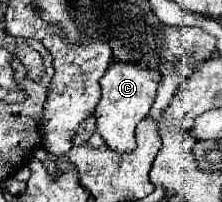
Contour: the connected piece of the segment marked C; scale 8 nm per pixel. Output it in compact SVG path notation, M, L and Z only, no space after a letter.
M112 62L108 70L104 72L100 86L102 86L102 100L96 106L96 130L102 134L104 142L118 152L130 152L136 148L134 142L134 128L136 124L148 116L154 98L156 98L156 88L160 82L160 72L146 68L142 64L134 62Z

